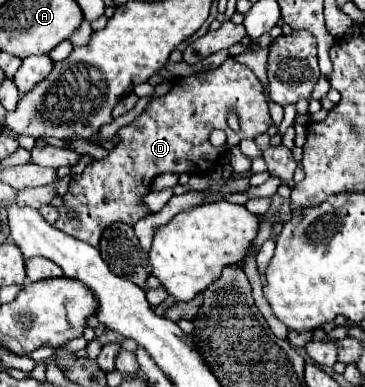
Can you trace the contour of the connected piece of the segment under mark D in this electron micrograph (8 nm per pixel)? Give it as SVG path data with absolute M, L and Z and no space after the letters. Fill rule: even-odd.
M228 58L214 70L176 78L164 96L154 98L134 122L118 130L118 144L104 160L92 160L84 172L70 182L54 226L68 236L98 246L102 232L110 224L124 222L134 226L140 218L152 214L152 210L144 204L144 196L152 192L152 182L158 174L202 174L218 162L220 148L212 148L208 140L214 128L226 132L226 148L232 148L240 144L242 138L266 134L270 126L272 118L262 82L248 66L236 62L234 58ZM230 106L236 108L240 118L238 132L230 130L226 122ZM68 208L78 210L78 218L70 218L66 214Z

